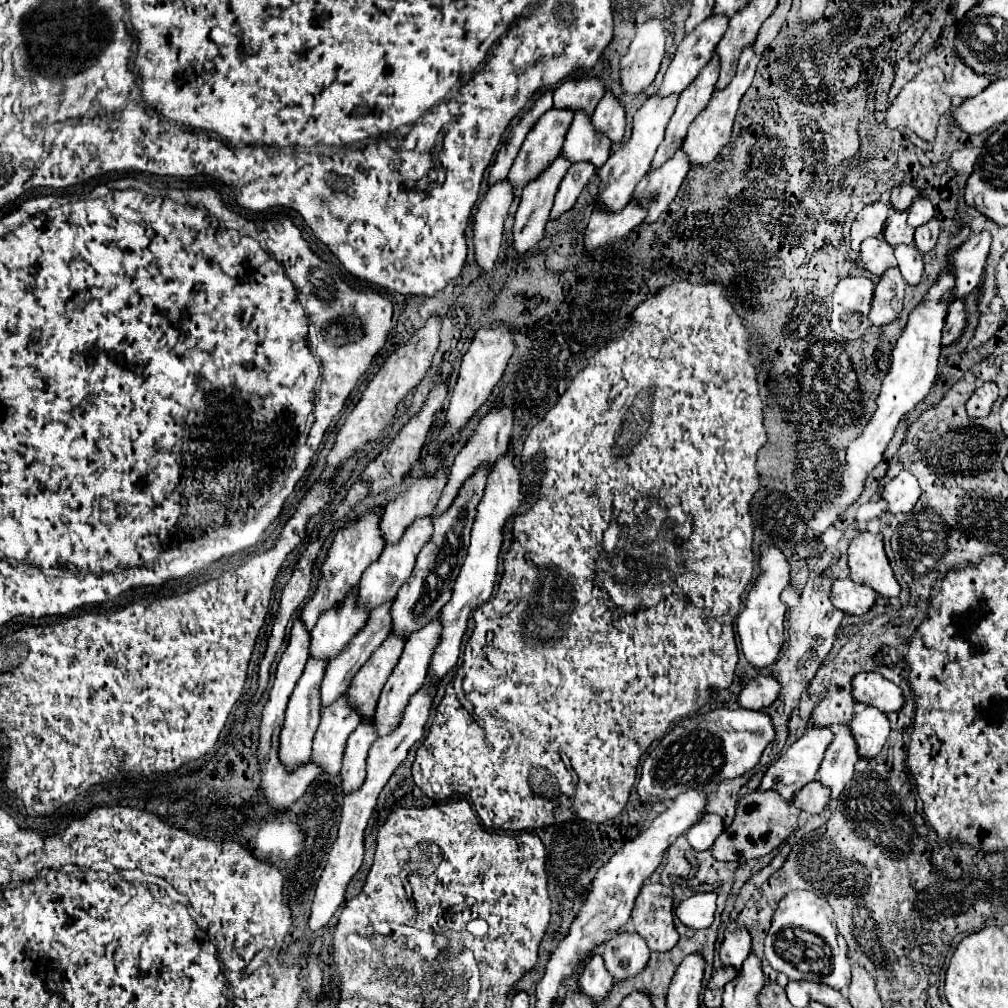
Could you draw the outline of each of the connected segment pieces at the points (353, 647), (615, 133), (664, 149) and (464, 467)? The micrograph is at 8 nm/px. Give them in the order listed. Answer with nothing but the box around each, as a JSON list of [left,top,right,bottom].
[[320,600,394,706],[592,92,626,142],[652,52,720,168],[430,406,516,520]]

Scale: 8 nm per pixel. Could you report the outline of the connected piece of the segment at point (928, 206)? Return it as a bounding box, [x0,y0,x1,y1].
[908,198,936,228]

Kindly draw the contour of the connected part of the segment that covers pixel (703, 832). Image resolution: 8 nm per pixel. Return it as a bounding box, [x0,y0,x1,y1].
[684,814,724,850]

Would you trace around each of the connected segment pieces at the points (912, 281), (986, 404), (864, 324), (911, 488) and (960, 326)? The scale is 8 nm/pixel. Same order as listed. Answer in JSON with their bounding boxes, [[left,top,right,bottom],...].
[[894,244,922,286],[966,382,998,418],[830,276,874,340],[880,470,920,514],[942,300,966,346]]

